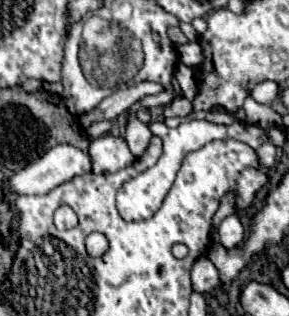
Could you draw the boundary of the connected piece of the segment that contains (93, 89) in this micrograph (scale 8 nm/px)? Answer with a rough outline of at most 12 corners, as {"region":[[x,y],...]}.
{"region":[[77,26],[63,60],[63,100],[71,114],[97,108],[111,88],[81,72]]}

